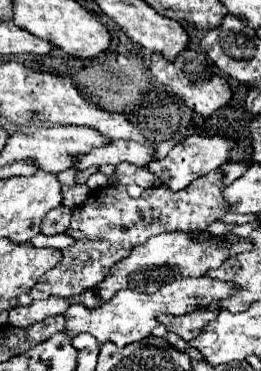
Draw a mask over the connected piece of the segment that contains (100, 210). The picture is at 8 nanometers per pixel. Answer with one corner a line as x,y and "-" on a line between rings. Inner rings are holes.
219,168
177,192
167,190
163,184
143,190
139,198
131,198
123,186
115,184
93,190
85,204
73,210
71,226
67,230
67,234
79,242
67,250
61,250
61,262
43,274
43,278
31,288
29,296
35,300
49,296
77,296
83,290
103,282
103,278
107,278
107,270
111,270
119,258
127,258
137,244
147,242
151,236
169,230
205,232
205,228
209,228
213,222
219,222
221,216
229,214
231,210
223,198
223,190
225,186
219,186

